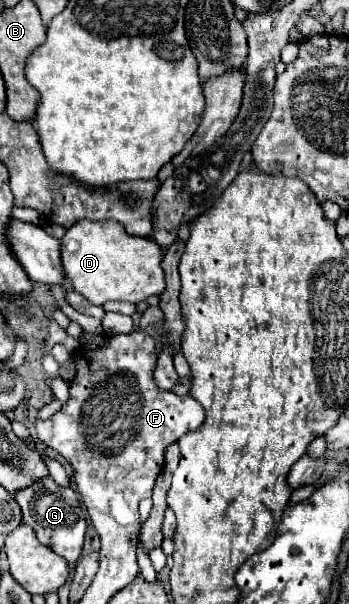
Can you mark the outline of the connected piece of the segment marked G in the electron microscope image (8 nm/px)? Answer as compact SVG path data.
M51 478L39 480L39 484L33 484L27 490L17 492L17 504L23 510L23 522L31 526L37 534L37 540L63 556L69 564L69 568L75 568L77 558L81 556L83 550L83 540L85 540L85 514L81 508L81 502L73 490L63 490L59 488Z

